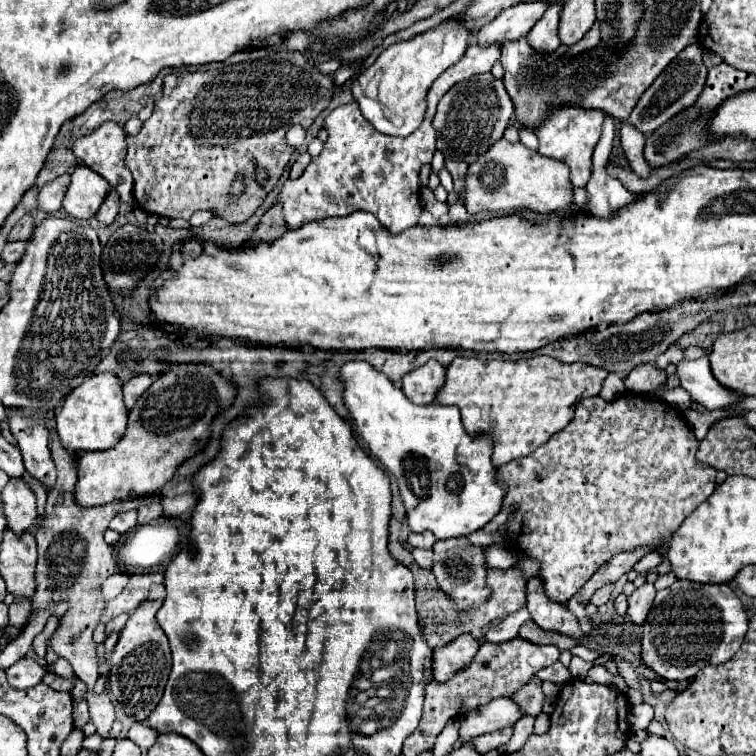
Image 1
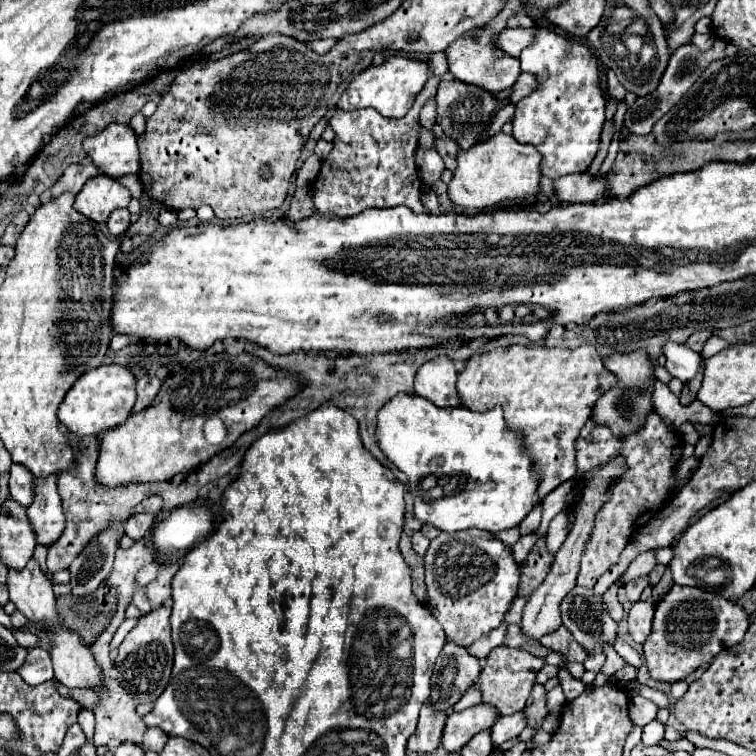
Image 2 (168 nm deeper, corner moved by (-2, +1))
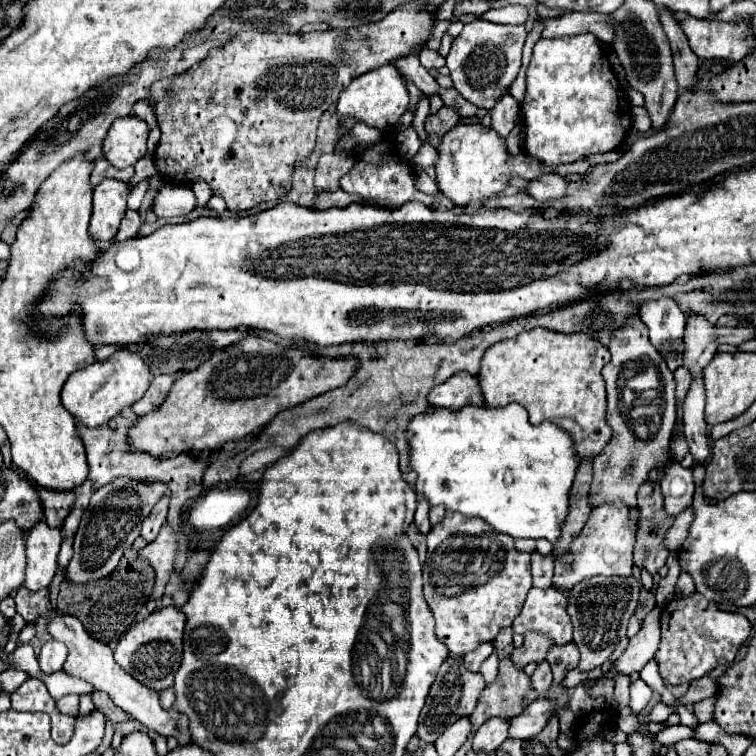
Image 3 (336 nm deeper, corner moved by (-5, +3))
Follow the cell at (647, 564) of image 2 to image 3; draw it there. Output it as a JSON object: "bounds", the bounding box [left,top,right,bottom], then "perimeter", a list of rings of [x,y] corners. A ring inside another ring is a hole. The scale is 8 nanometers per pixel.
{"bounds":[666,504,694,551],"perimeter":[[[690,504],[676,517],[676,521],[674,521],[674,525],[670,527],[668,537],[666,537],[666,545],[670,547],[670,551],[678,551],[680,545],[684,543],[686,533],[688,533],[688,529],[690,529],[690,521],[694,521],[692,515],[694,515],[693,505]]]}

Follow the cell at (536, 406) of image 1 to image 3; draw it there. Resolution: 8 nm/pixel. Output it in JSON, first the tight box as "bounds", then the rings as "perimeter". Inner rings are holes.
{"bounds":[480,327,612,457],"perimeter":[[[544,327],[520,333],[518,337],[504,339],[492,345],[482,357],[480,387],[488,407],[506,407],[508,403],[520,403],[530,413],[530,423],[540,425],[542,421],[554,421],[558,427],[566,429],[574,437],[578,457],[594,457],[610,441],[612,429],[606,425],[606,389],[602,379],[602,367],[610,361],[610,351],[586,333],[556,333]]]}

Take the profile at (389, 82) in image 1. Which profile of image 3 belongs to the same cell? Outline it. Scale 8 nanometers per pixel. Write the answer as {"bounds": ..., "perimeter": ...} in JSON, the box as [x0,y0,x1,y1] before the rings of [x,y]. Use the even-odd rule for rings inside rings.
{"bounds":[336,65,410,129],"perimeter":[[[384,65],[378,67],[370,73],[364,73],[360,77],[356,77],[338,97],[336,103],[336,115],[338,119],[354,119],[358,123],[364,123],[368,127],[376,127],[376,129],[388,129],[394,123],[398,123],[398,119],[402,117],[402,113],[406,111],[410,97],[408,97],[408,89],[404,85],[406,81],[402,79],[402,75],[396,71],[394,65]]]}

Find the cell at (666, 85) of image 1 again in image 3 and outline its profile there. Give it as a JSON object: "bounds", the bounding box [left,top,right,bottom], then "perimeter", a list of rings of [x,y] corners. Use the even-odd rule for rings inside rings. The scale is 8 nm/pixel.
{"bounds":[632,107,652,133],"perimeter":[[[632,107],[632,129],[640,131],[640,133],[652,129],[652,121],[644,107]]]}

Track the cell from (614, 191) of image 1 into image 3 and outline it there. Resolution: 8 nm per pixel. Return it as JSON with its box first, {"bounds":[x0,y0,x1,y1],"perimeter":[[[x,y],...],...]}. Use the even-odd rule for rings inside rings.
{"bounds":[526,175,568,201],"perimeter":[[[542,175],[538,179],[532,179],[526,193],[538,201],[550,201],[550,199],[562,199],[568,189],[568,181],[562,175]]]}

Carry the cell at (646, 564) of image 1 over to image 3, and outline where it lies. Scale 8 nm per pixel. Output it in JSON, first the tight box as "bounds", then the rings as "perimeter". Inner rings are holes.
{"bounds":[655,553,680,607],"perimeter":[[[670,553],[670,557],[668,557],[668,575],[666,577],[661,578],[658,584],[658,588],[655,594],[655,603],[658,607],[664,607],[664,605],[668,605],[672,599],[675,597],[675,585],[676,579],[678,579],[678,575],[680,575],[680,565],[678,565],[678,557],[676,557],[676,553]]]}

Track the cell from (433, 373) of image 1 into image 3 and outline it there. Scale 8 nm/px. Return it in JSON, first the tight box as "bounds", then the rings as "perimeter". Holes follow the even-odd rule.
{"bounds":[428,371,484,411],"perimeter":[[[460,371],[454,377],[450,377],[446,383],[436,385],[430,391],[428,401],[432,407],[458,411],[466,405],[482,405],[484,397],[482,397],[482,389],[478,385],[478,379]]]}

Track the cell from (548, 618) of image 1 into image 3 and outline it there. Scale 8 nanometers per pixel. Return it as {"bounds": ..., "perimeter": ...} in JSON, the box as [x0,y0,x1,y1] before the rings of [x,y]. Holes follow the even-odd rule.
{"bounds":[546,643,580,685],"perimeter":[[[568,643],[564,647],[552,647],[546,655],[546,661],[550,663],[552,667],[552,673],[554,673],[554,683],[560,685],[562,683],[562,677],[566,677],[568,669],[574,669],[580,661],[580,653],[578,653],[578,647],[574,643]]]}

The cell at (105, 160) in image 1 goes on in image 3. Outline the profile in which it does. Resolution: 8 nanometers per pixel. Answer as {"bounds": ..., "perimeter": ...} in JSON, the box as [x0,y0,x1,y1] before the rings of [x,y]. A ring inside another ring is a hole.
{"bounds":[102,115,148,169],"perimeter":[[[136,115],[116,119],[104,139],[102,149],[106,159],[118,169],[134,165],[138,159],[146,155],[148,133],[148,123]]]}

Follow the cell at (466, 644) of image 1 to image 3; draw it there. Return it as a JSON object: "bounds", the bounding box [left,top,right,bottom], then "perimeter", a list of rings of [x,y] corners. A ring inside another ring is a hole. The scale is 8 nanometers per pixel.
{"bounds":[418,655,486,743],"perimeter":[[[450,655],[440,667],[440,671],[436,675],[436,681],[430,689],[430,695],[426,699],[426,705],[422,709],[422,717],[418,719],[420,739],[424,743],[434,743],[446,727],[450,727],[454,721],[458,721],[458,717],[468,717],[474,711],[476,701],[478,701],[480,693],[484,691],[484,687],[486,687],[486,683],[484,683],[480,673],[470,673],[462,665],[462,657]]]}

